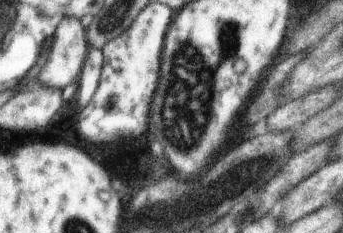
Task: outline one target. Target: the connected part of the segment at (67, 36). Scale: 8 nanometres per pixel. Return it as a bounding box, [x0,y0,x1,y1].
[38,17,90,89]

